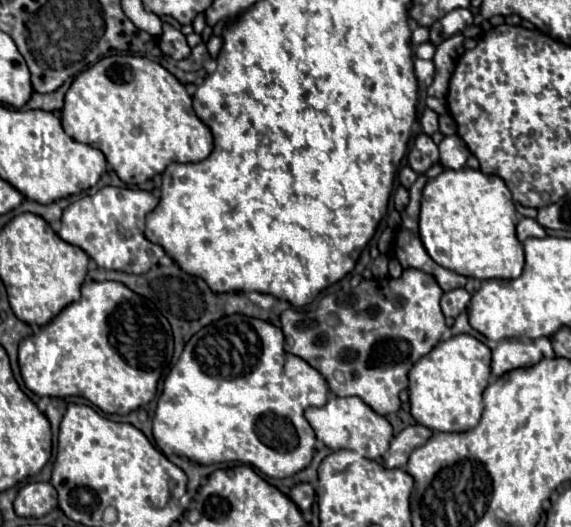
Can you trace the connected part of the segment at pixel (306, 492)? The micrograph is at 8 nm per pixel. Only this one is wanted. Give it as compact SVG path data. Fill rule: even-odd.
M299 483L291 489L289 497L297 503L297 507L301 511L307 511L311 505L313 505L313 499L315 499L315 489L311 483Z

